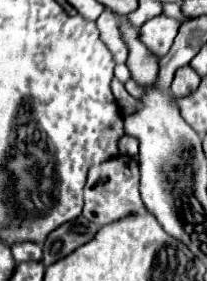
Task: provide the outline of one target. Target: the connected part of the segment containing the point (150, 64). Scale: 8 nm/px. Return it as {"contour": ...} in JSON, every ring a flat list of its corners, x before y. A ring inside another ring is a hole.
{"contour":[[119,17,119,27,123,33,123,39,129,47,129,59,127,67,133,75,133,79,145,87,151,87,157,77,157,63,159,57,155,57,141,41,139,41,139,29,131,27,125,17]]}

